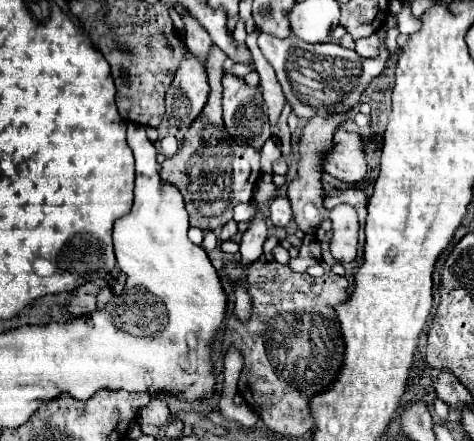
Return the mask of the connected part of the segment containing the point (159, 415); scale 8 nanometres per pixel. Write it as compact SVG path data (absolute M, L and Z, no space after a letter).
M156 395L152 397L152 401L138 413L138 423L142 425L166 425L168 423L168 407L166 407L166 397L164 395Z

